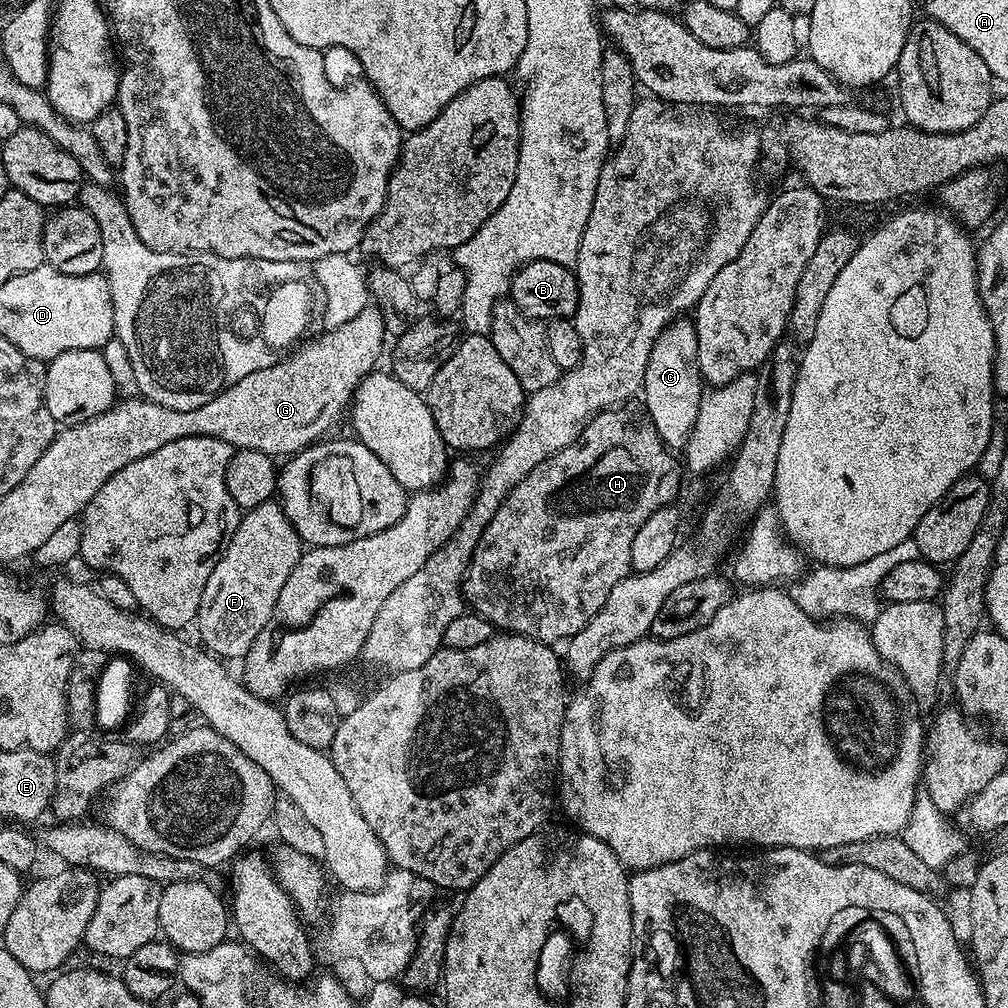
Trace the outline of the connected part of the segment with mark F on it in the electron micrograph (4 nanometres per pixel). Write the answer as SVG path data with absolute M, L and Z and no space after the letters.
M267 502L249 508L240 517L240 524L234 530L222 558L214 566L210 578L206 582L206 590L202 590L202 602L194 621L194 628L200 631L199 643L208 652L225 661L243 658L250 650L254 638L270 622L270 614L274 614L274 606L278 602L278 594L282 586L286 586L286 578L290 578L290 570L300 560L302 541L294 526L286 518L279 503Z

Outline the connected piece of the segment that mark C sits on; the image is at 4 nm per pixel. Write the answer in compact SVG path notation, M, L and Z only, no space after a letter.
M677 318L658 334L650 350L650 362L646 362L646 374L642 389L643 407L654 422L654 430L662 442L673 450L685 447L694 430L699 404L706 391L706 385L698 366L698 334L691 319Z

